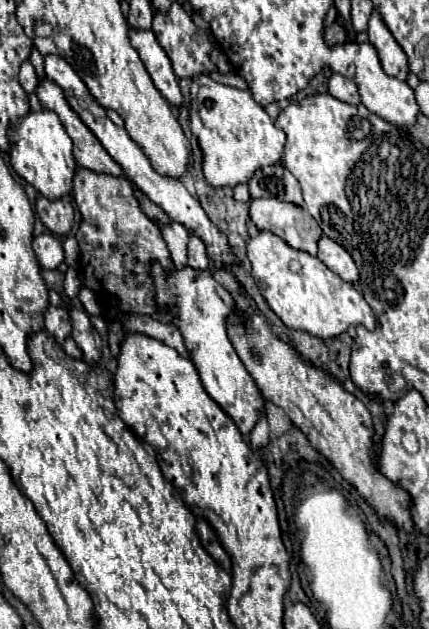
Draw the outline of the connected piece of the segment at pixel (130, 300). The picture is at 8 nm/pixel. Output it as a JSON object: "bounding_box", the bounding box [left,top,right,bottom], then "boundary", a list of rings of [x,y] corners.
{"bounding_box":[74,167,172,323],"boundary":[[[78,167],[74,175],[74,201],[82,213],[76,239],[82,251],[80,265],[84,285],[96,293],[104,291],[112,295],[126,313],[144,313],[162,323],[172,323],[168,313],[156,311],[154,289],[148,277],[152,259],[158,259],[166,269],[172,269],[170,251],[162,239],[160,227],[142,211],[132,181]]]}

